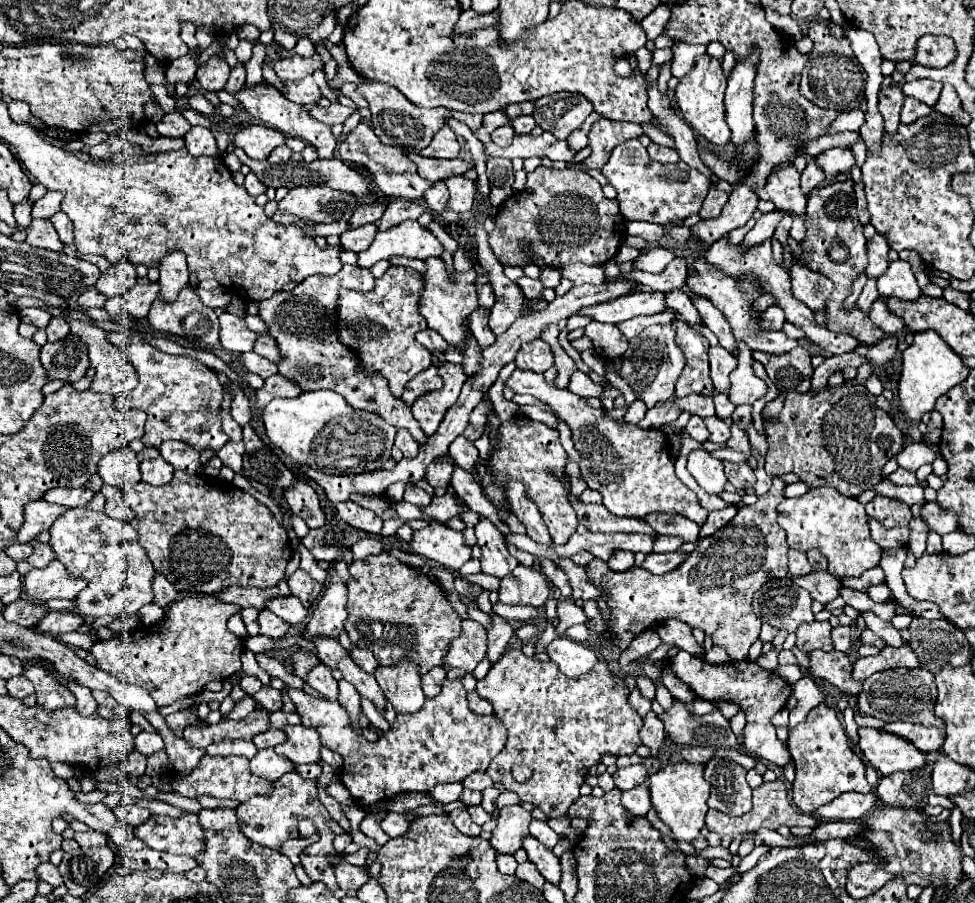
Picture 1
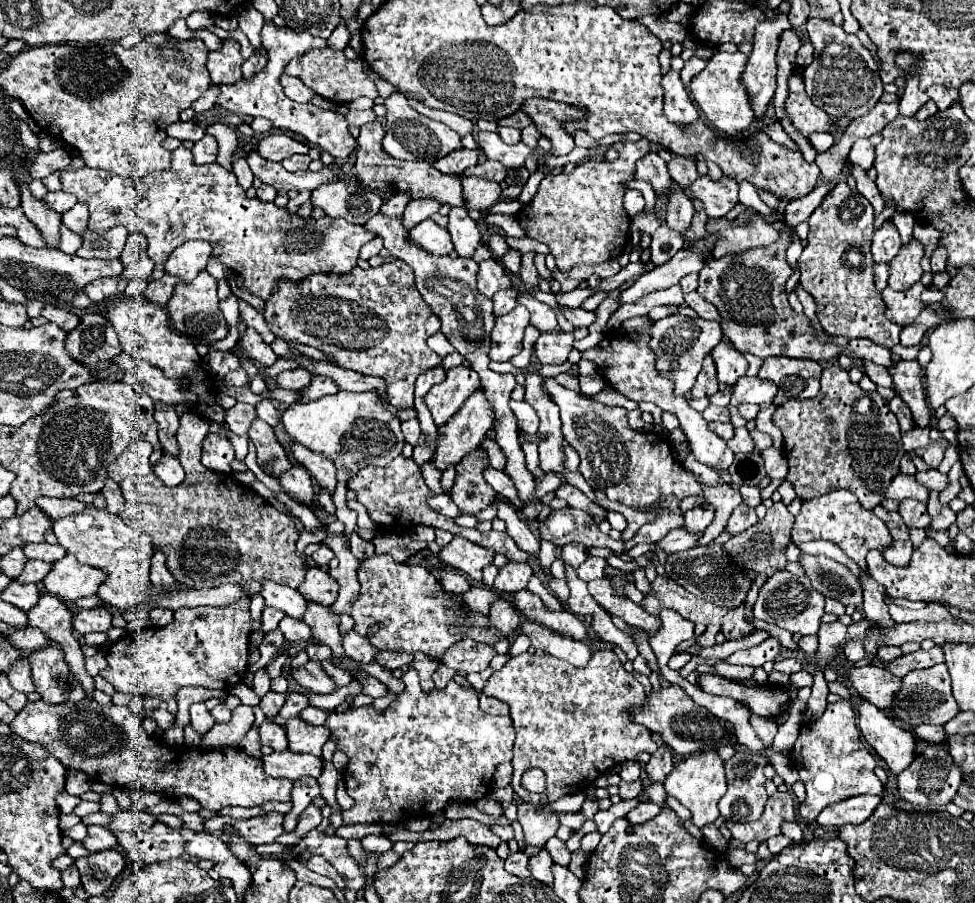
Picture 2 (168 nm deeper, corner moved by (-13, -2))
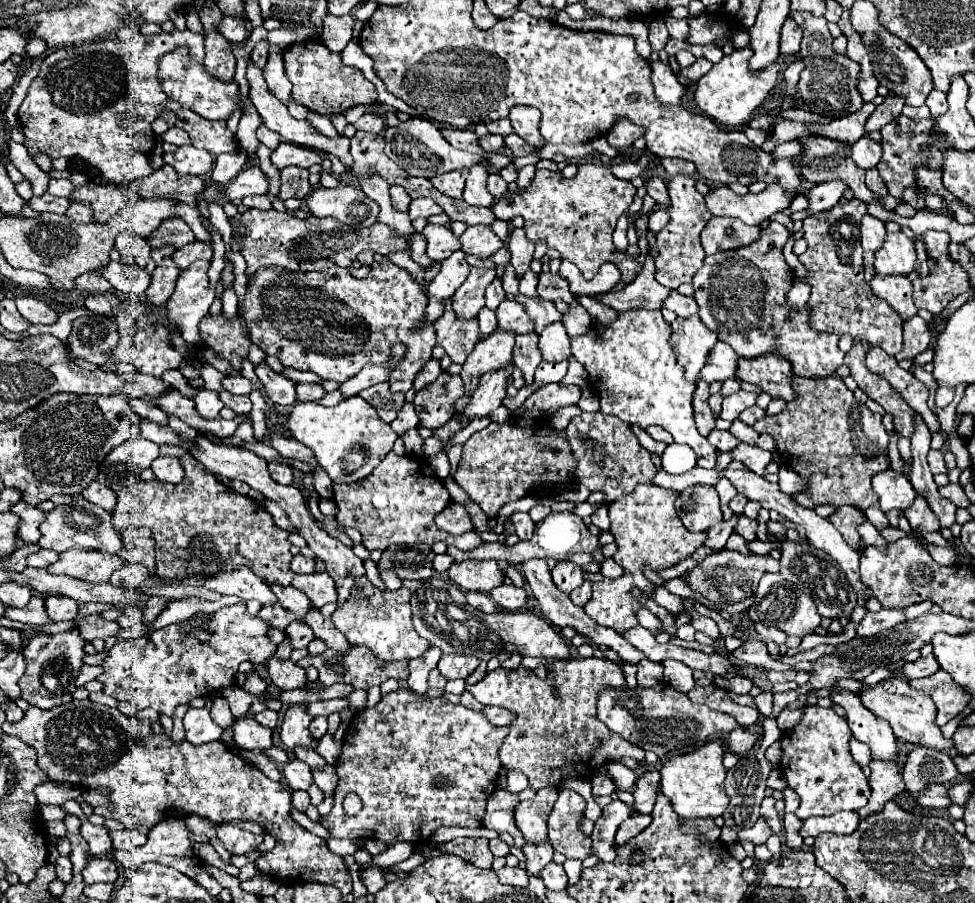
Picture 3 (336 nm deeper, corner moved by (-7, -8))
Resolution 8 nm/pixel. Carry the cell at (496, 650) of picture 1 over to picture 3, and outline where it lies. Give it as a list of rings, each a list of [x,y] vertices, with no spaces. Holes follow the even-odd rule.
[[[469,592],[467,594],[467,604],[485,612],[485,614],[499,612],[499,606],[495,606],[495,602],[491,602],[491,596],[483,594],[483,592]]]

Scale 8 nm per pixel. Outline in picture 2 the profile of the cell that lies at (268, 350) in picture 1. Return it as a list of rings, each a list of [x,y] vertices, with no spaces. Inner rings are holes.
[[[295,358],[293,360],[299,362],[301,368],[309,370],[311,374],[325,374],[329,378],[333,378],[335,382],[339,382],[341,390],[353,390],[353,392],[379,392],[379,396],[383,398],[383,402],[389,402],[389,398],[385,396],[385,380],[377,378],[377,376],[361,376],[355,372],[349,372],[347,368],[337,368],[331,366],[327,362],[311,362],[307,358]]]

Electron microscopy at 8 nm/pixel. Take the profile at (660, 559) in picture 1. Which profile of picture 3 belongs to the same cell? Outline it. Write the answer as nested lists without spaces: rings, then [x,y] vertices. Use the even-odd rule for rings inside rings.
[[[719,550],[719,552],[705,556],[705,560],[697,562],[695,568],[687,572],[681,580],[693,592],[699,592],[713,604],[713,608],[709,610],[713,610],[715,614],[727,612],[733,616],[751,606],[757,584],[765,572],[779,572],[779,562],[773,560],[771,556],[745,556],[739,552],[731,552],[731,550]]]

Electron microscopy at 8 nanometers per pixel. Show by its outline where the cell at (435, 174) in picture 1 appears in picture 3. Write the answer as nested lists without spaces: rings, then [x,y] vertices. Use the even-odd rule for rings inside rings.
[[[489,174],[487,178],[487,188],[495,198],[501,198],[507,192],[507,182],[499,174]]]

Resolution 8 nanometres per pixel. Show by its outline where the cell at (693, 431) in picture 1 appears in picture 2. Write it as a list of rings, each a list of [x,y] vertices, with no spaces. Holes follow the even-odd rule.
[[[709,422],[709,428],[717,434],[717,436],[721,436],[723,440],[731,440],[733,436],[735,436],[735,428],[733,428],[733,424],[723,424],[723,422]]]

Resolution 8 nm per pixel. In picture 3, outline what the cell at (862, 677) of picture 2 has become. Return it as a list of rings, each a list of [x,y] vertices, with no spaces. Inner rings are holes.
[[[893,676],[893,678],[887,678],[887,680],[875,684],[875,686],[867,686],[863,692],[859,692],[859,698],[861,698],[863,706],[869,708],[877,718],[887,720],[891,724],[897,738],[901,738],[905,742],[929,746],[935,750],[949,750],[951,748],[951,740],[945,740],[941,736],[941,730],[935,726],[935,714],[937,714],[935,704],[921,690],[913,690],[905,678],[901,680],[901,678]]]

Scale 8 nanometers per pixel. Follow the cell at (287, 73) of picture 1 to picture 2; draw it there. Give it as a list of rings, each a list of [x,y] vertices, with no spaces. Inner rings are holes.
[[[321,48],[321,50],[309,50],[305,52],[305,56],[291,60],[285,66],[285,74],[289,76],[297,76],[299,80],[303,80],[315,94],[335,102],[335,104],[347,104],[359,96],[367,96],[367,98],[377,98],[377,86],[367,78],[367,74],[363,72],[363,62],[361,60],[347,60],[343,51],[331,50],[331,48]]]

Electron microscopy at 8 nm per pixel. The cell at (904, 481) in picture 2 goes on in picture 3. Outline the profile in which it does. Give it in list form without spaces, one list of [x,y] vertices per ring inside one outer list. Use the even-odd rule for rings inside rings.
[[[891,468],[885,470],[883,474],[875,474],[873,490],[879,496],[879,504],[883,512],[905,510],[907,506],[911,506],[911,502],[917,496],[909,478]]]

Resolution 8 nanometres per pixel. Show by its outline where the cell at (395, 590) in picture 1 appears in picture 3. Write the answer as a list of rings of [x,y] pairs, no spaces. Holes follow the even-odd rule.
[[[361,576],[353,584],[349,600],[343,606],[337,606],[331,620],[335,628],[347,636],[351,644],[367,646],[377,658],[383,658],[387,662],[419,658],[431,646],[413,628],[413,614],[409,600],[411,600],[411,592],[407,588],[399,588],[395,592],[379,590],[369,582],[367,576]]]

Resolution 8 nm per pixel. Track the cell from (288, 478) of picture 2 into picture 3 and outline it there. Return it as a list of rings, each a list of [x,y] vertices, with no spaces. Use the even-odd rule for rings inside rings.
[[[269,462],[269,474],[279,484],[293,484],[293,468],[281,462]]]

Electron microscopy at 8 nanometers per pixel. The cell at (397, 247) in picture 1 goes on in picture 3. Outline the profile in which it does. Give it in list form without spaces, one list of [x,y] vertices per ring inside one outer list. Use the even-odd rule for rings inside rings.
[[[429,224],[421,234],[427,242],[427,256],[437,262],[443,262],[453,254],[455,248],[461,248],[459,238],[453,232],[449,232],[445,226]]]

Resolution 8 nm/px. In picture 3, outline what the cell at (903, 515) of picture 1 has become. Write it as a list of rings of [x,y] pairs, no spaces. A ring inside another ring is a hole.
[[[915,498],[913,506],[909,506],[907,510],[903,510],[905,518],[909,520],[913,530],[921,530],[921,532],[939,532],[939,520],[935,518],[935,514],[931,512],[931,508],[927,506],[927,502],[923,502],[923,498]]]

